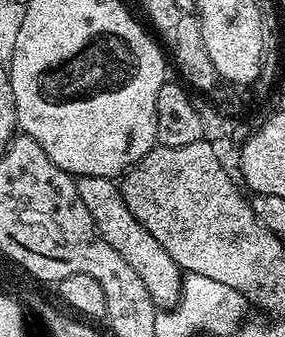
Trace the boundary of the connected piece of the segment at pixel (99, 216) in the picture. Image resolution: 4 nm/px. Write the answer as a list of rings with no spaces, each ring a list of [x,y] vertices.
[[[82,176],[75,180],[75,185],[80,199],[84,201],[93,217],[98,233],[110,246],[116,248],[124,261],[143,280],[154,299],[155,306],[161,310],[176,306],[182,293],[183,270],[160,241],[148,231],[146,225],[132,215],[124,203],[119,184],[108,177]]]

